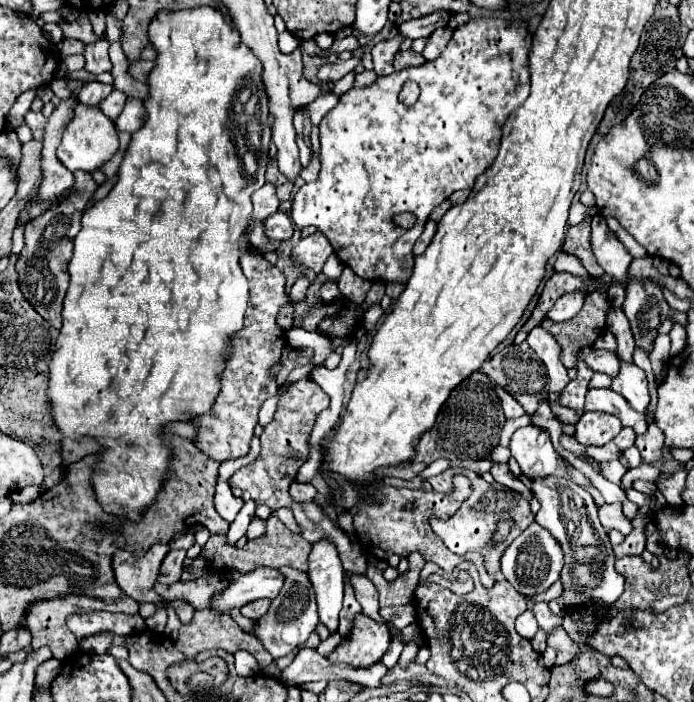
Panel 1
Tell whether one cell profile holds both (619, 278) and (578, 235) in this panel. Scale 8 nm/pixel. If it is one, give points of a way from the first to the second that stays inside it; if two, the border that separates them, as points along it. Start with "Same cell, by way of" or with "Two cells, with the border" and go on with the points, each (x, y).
Two cells, with the border (590, 223), (590, 245), (592, 245), (593, 252), (595, 253), (595, 258), (597, 258), (597, 262), (601, 265), (601, 268), (604, 270), (604, 273)

